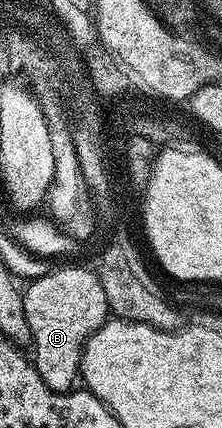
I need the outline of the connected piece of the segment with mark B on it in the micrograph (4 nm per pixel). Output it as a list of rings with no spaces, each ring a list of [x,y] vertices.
[[[57,268],[38,280],[33,280],[23,288],[23,310],[27,314],[27,326],[31,326],[33,343],[31,345],[31,359],[37,366],[37,372],[56,392],[69,392],[78,383],[81,371],[81,355],[85,344],[110,319],[111,313],[107,294],[103,294],[100,275],[89,268]]]

